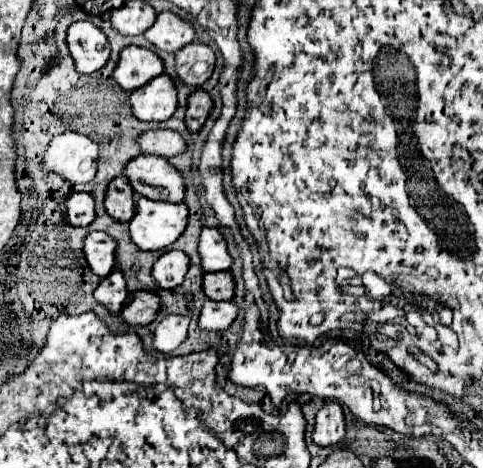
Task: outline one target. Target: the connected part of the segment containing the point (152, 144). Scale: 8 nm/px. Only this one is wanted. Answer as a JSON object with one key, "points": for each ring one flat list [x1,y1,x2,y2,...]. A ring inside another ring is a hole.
{"points":[[164,129,164,131,144,131,138,137,138,145,142,153,158,155,158,157,174,157,184,151,184,139,180,133]]}

